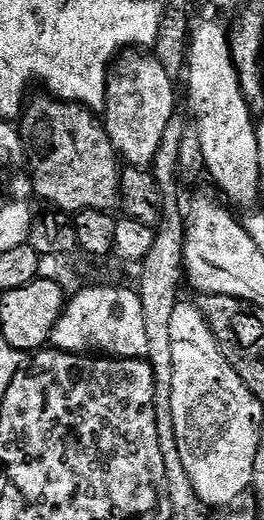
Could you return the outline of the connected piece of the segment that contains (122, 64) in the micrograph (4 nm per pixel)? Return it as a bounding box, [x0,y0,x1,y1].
[104,50,174,166]

